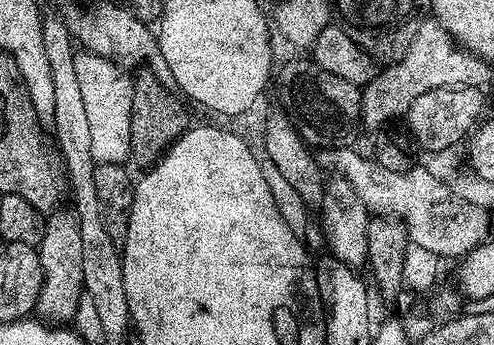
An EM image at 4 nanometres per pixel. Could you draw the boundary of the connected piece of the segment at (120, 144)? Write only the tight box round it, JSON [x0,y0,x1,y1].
[76,52,134,163]

